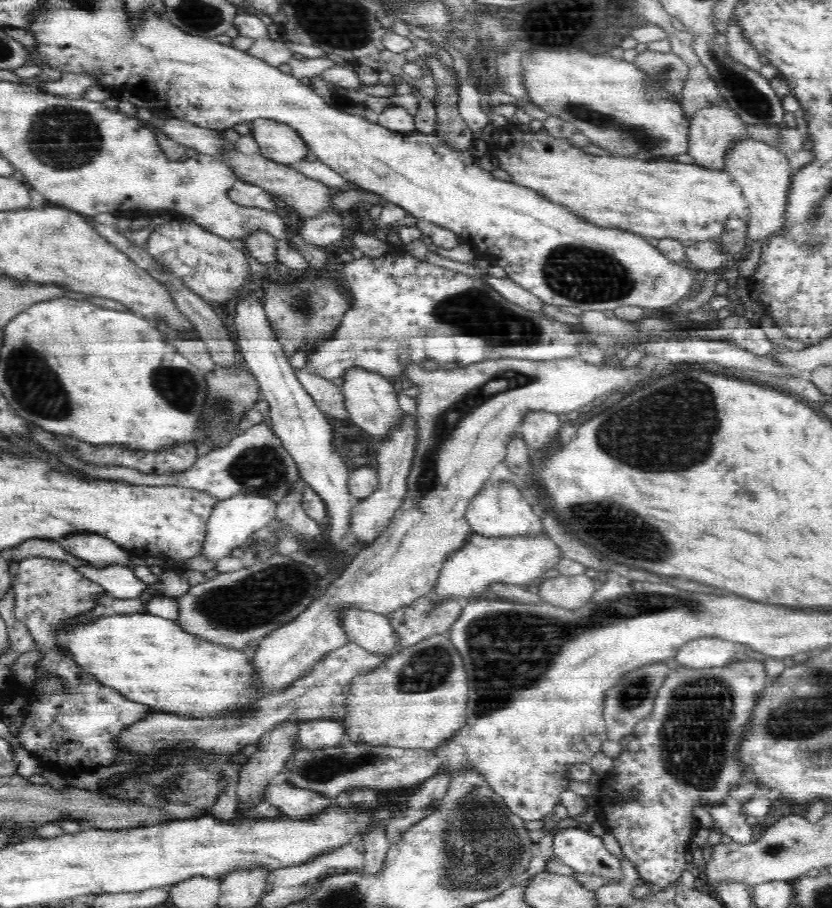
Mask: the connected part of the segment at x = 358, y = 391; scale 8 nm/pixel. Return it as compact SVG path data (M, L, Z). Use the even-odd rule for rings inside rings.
M350 367L344 372L342 379L343 384L340 387L345 398L346 411L355 425L380 438L380 442L388 440L398 428L402 428L402 420L406 420L406 417L400 409L397 393L386 377L362 370L362 367Z

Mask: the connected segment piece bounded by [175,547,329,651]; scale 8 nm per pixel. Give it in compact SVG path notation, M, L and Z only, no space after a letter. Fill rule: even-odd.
M273 547L272 552L272 556L264 562L260 561L232 572L214 573L206 582L190 585L183 595L175 598L179 606L179 615L175 622L186 632L193 633L194 636L202 636L202 640L214 640L214 644L224 644L226 648L246 651L246 646L250 642L259 641L273 630L282 628L294 620L314 600L316 594L312 592L320 592L322 588L329 586L324 586L322 578L312 568L308 568L308 565L292 562L290 555L283 556Z

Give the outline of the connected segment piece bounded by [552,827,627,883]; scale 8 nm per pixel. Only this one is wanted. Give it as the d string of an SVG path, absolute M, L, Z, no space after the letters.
M568 827L552 834L552 838L555 856L577 873L602 876L614 883L620 883L627 875L620 860L608 852L601 836L580 827Z

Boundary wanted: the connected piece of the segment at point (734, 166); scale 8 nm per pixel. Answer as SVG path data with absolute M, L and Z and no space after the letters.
M746 136L730 144L730 148L726 148L723 170L732 181L736 181L738 186L742 187L742 198L746 200L750 210L750 220L747 224L748 240L762 243L774 236L774 232L778 232L786 220L786 194L790 190L790 180L794 172L790 168L788 157L780 149Z

